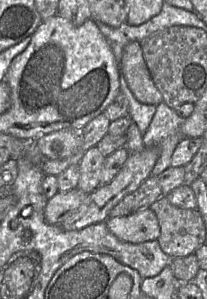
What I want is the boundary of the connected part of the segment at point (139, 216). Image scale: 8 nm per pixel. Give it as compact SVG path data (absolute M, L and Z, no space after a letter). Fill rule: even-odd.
M145 208L126 216L109 217L106 226L118 239L130 243L158 240L160 226L156 214Z

